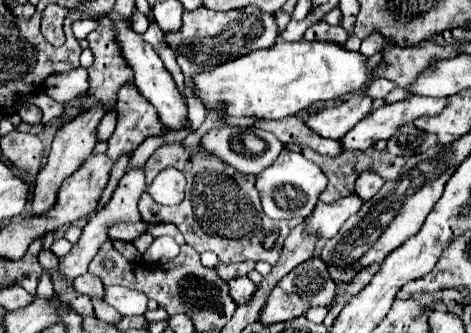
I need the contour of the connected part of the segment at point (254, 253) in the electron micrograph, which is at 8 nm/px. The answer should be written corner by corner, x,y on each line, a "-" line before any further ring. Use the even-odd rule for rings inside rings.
169,142
159,146
143,166
145,184
151,184
153,178
165,168
177,168
185,174
185,198
177,206
163,206
157,204
147,192
141,194
137,204
141,220
149,224
175,224
177,230
185,236
185,242
193,246
197,252
211,250
219,256
221,262
241,262
241,260
265,260
269,264
277,264
283,240
289,234
289,220
269,220
259,202
259,194
255,192
255,176
243,174
231,168
221,158
205,152
201,146
185,148
181,142
-
271,228
279,228
279,240
273,248
263,248
263,238

